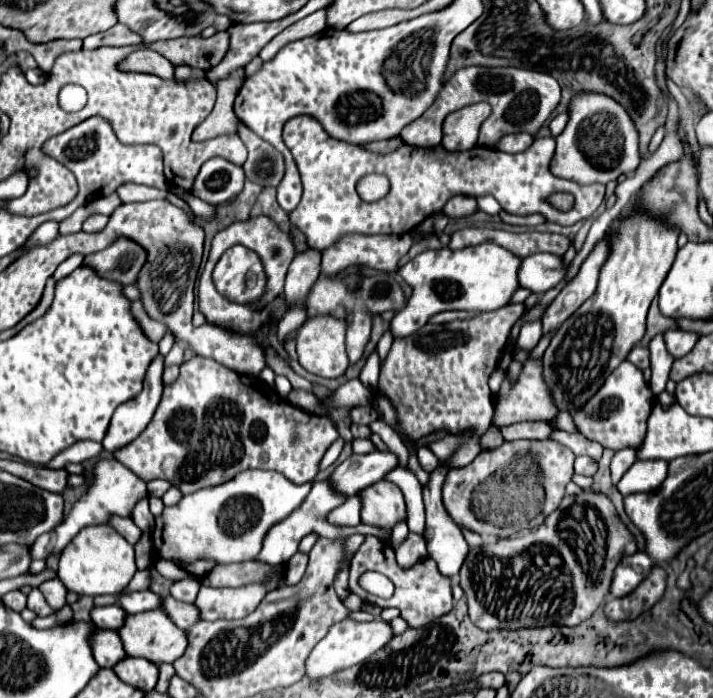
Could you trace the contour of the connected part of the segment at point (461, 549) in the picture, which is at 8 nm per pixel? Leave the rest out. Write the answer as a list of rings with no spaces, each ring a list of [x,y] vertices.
[[[437,465],[437,469],[433,469],[429,473],[429,481],[427,485],[423,485],[423,503],[425,503],[425,515],[427,515],[427,527],[425,527],[425,543],[427,543],[427,551],[429,557],[437,563],[439,571],[447,577],[455,577],[469,553],[469,545],[461,533],[461,529],[449,519],[449,515],[445,513],[443,501],[441,501],[441,485],[447,477],[449,469],[447,465]]]

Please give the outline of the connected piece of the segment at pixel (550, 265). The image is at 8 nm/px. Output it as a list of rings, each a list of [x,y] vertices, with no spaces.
[[[535,253],[523,259],[519,269],[519,285],[541,295],[557,287],[569,271],[569,265],[563,263],[563,257],[551,253]]]

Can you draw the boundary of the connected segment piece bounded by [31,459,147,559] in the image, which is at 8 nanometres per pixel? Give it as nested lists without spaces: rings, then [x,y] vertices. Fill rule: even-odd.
[[[115,459],[99,461],[95,467],[95,481],[89,487],[89,491],[75,503],[69,517],[61,525],[57,525],[55,531],[49,531],[49,533],[43,533],[41,537],[37,537],[37,541],[31,545],[31,559],[47,559],[53,553],[61,553],[83,527],[101,525],[111,515],[123,515],[123,517],[131,515],[135,503],[145,495],[147,495],[145,481],[141,481],[131,469],[127,469],[125,465],[121,465]]]

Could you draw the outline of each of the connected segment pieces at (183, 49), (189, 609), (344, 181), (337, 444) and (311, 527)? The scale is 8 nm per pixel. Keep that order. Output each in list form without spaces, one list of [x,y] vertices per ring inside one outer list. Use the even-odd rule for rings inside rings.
[[[215,33],[209,39],[195,37],[195,41],[157,41],[149,45],[149,49],[159,49],[163,57],[167,57],[173,65],[191,65],[195,69],[211,69],[215,67],[229,47],[229,33]]]
[[[165,597],[165,599],[163,599],[163,609],[165,609],[165,613],[175,621],[175,625],[177,625],[179,629],[183,629],[183,631],[191,629],[191,625],[195,625],[195,623],[201,621],[199,609],[195,609],[195,605],[175,601],[173,597]]]
[[[299,115],[299,117],[293,117],[291,121],[287,121],[287,125],[283,129],[283,141],[289,147],[289,151],[293,153],[295,163],[297,163],[299,173],[301,173],[301,181],[303,181],[301,203],[295,207],[295,211],[289,213],[289,221],[293,227],[297,227],[307,237],[309,247],[321,249],[321,251],[335,245],[341,237],[351,235],[351,233],[361,233],[361,235],[383,235],[383,233],[399,235],[405,231],[409,233],[421,221],[431,217],[435,211],[441,211],[443,205],[455,195],[465,195],[465,197],[475,197],[475,199],[491,195],[499,201],[499,205],[507,213],[515,213],[515,215],[541,213],[541,215],[549,217],[549,221],[559,223],[559,225],[573,225],[581,219],[591,217],[605,199],[605,185],[599,183],[579,185],[575,181],[559,179],[549,171],[549,163],[551,163],[551,157],[555,153],[555,137],[545,137],[545,139],[537,137],[527,151],[517,153],[517,155],[503,153],[503,151],[491,149],[491,147],[475,147],[469,151],[451,153],[443,145],[425,149],[425,147],[415,147],[415,145],[407,145],[407,143],[401,143],[397,149],[393,149],[389,153],[375,153],[363,145],[351,145],[347,141],[339,141],[339,139],[331,137],[323,129],[323,125],[319,125],[319,121],[315,121],[315,117]],[[369,173],[381,173],[391,183],[389,193],[383,199],[373,201],[373,203],[361,201],[361,197],[357,193],[359,179],[363,179]],[[555,193],[573,195],[575,205],[569,211],[559,211],[557,207],[553,207],[549,203],[549,197]]]
[[[340,436],[337,441],[335,441],[331,447],[326,451],[325,455],[323,456],[322,460],[319,464],[319,471],[324,470],[331,466],[339,457],[343,446],[345,444],[345,440]]]
[[[327,481],[315,483],[313,489],[311,489],[311,493],[307,495],[307,499],[303,501],[303,505],[301,505],[299,509],[295,509],[295,513],[291,513],[287,519],[283,519],[281,523],[277,523],[277,525],[273,525],[273,527],[269,529],[267,537],[263,539],[263,549],[261,549],[261,553],[257,555],[257,559],[263,561],[263,563],[269,563],[269,565],[285,565],[285,563],[289,561],[289,555],[294,555],[298,551],[298,546],[302,538],[312,532],[319,533],[321,537],[327,537],[327,539],[333,539],[333,541],[335,541],[335,537],[339,537],[339,533],[346,532],[347,528],[347,535],[351,533],[349,536],[355,534],[364,536],[373,535],[381,540],[390,540],[391,533],[387,533],[387,531],[383,531],[383,529],[379,529],[379,527],[362,523],[357,527],[340,527],[325,523],[325,515],[327,515],[329,511],[339,507],[339,505],[343,505],[345,501],[347,501],[347,497],[343,497],[343,493],[333,493],[333,489],[331,489],[331,485],[327,485]],[[352,528],[357,529],[357,531],[352,532]]]

